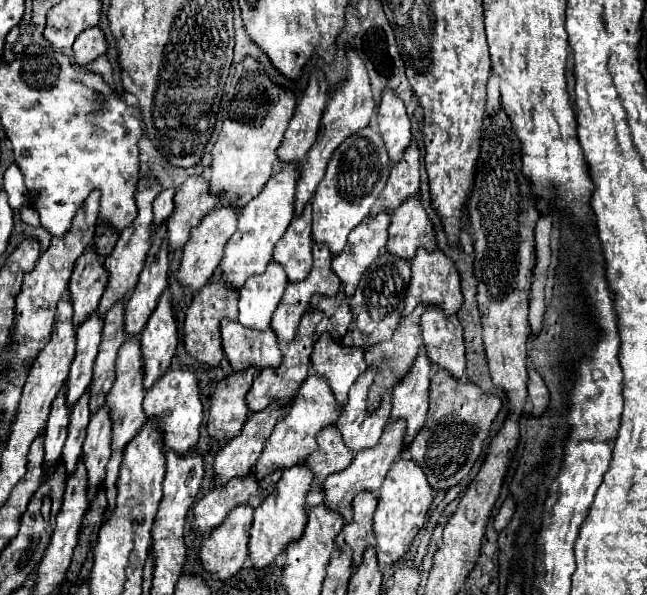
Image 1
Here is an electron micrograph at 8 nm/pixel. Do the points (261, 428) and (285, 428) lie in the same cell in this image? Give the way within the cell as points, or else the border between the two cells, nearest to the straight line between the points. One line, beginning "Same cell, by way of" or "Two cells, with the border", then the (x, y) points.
Two cells, with the border (253, 472), (256, 461), (264, 450), (266, 439), (272, 434), (276, 423), (286, 416), (286, 407)

